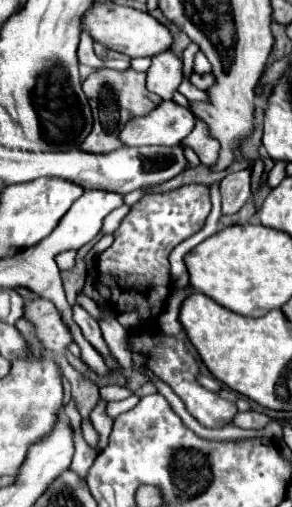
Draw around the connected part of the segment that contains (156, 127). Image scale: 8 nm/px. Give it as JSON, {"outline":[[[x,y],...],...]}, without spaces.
{"outline":[[[164,100],[148,116],[134,116],[132,120],[128,120],[126,126],[118,134],[118,140],[124,146],[152,146],[152,144],[176,146],[180,144],[184,136],[192,132],[192,128],[194,128],[194,114],[188,108],[182,108],[172,100]]]}

